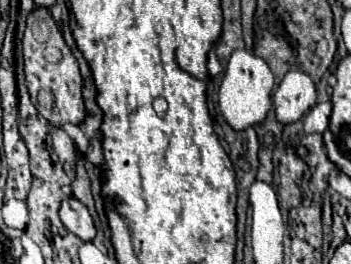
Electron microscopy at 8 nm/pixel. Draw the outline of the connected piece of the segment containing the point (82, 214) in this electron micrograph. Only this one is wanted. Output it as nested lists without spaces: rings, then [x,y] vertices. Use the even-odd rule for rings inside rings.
[[[66,198],[60,206],[60,220],[68,228],[68,232],[76,234],[84,242],[92,242],[96,236],[94,220],[88,212],[88,208],[78,202],[76,198]]]

